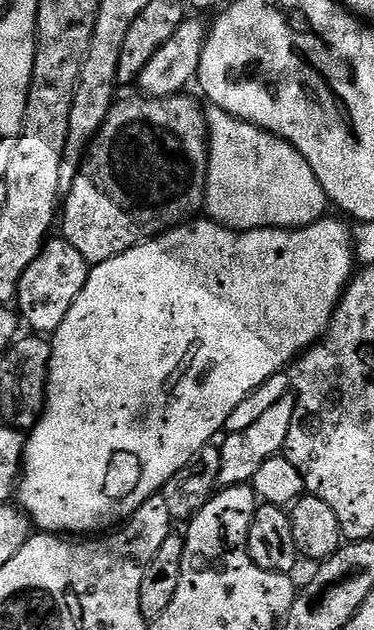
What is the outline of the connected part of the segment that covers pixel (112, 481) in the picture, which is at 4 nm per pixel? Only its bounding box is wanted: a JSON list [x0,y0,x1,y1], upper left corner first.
[16,219,356,535]

